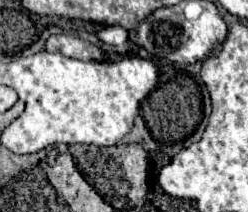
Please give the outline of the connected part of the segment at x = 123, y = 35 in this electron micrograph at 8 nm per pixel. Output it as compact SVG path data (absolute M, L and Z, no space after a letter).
M120 26L103 27L96 35L105 44L114 46L123 45L128 41L128 32Z

